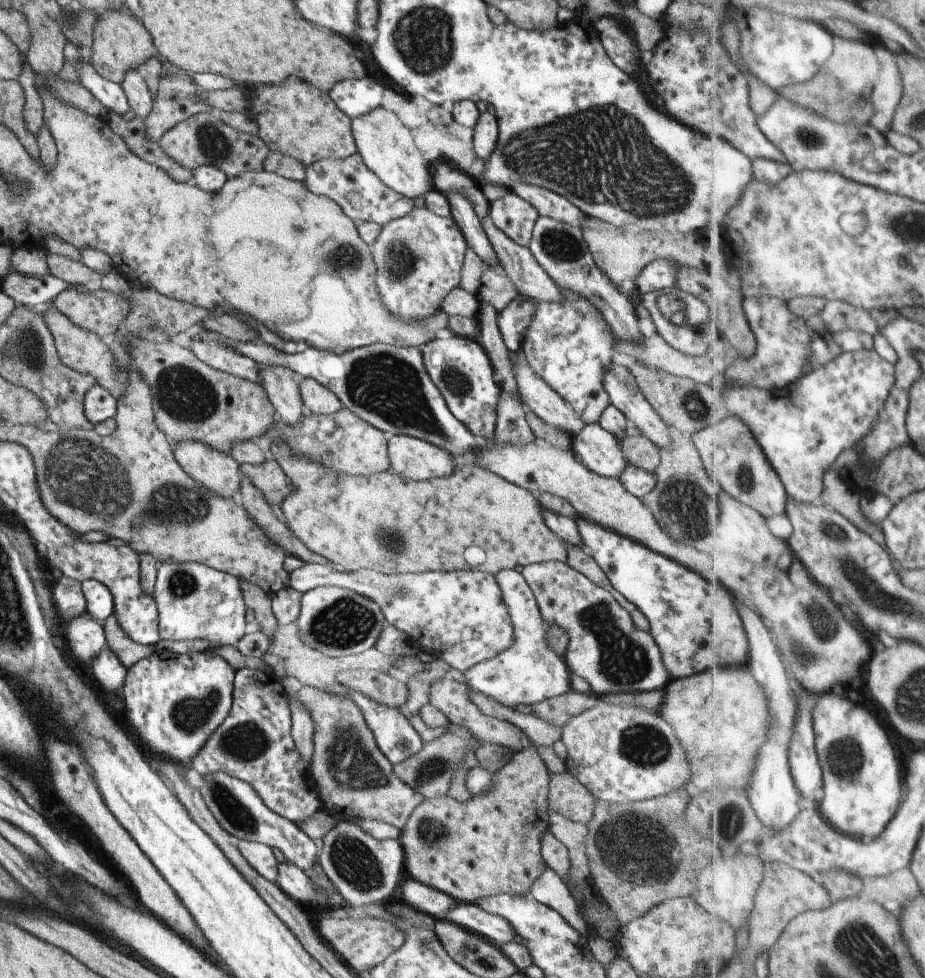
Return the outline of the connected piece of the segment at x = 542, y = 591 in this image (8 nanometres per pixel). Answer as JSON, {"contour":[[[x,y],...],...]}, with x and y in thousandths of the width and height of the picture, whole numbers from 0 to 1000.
{"contour":[[[612,575],[571,577],[564,581],[563,589],[581,615],[587,636],[604,640],[613,648],[611,681],[617,690],[635,696],[640,710],[716,706],[724,696],[703,646],[690,643],[680,628],[652,601],[643,599]]]}

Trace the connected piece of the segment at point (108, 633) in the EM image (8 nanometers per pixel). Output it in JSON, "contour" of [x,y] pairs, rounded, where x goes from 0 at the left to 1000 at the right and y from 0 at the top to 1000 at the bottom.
{"contour":[[[122,628],[112,634],[110,643],[118,665],[126,671],[129,677],[131,677],[135,683],[139,683],[139,681],[144,681],[146,677],[155,675],[157,671],[170,667],[168,660],[157,661],[146,658],[144,654],[139,654],[139,650],[129,642],[126,632],[124,632]]]}

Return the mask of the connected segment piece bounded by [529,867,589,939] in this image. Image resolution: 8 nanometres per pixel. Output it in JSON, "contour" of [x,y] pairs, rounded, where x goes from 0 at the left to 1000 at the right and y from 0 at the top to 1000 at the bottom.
{"contour":[[[594,887],[589,888],[583,894],[583,898],[574,904],[572,916],[600,930],[619,951],[624,951],[630,959],[637,959],[632,941],[628,939],[622,920],[606,902],[606,898]]]}

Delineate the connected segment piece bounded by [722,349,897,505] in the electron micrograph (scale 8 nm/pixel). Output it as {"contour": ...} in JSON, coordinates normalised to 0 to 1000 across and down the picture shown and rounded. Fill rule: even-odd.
{"contour":[[[945,357],[912,360],[901,370],[872,381],[846,399],[831,401],[823,397],[797,397],[792,391],[782,393],[781,399],[789,425],[799,425],[805,429],[805,434],[810,434],[811,442],[814,442],[827,466],[830,466],[831,472],[848,492],[854,509],[870,515],[888,516],[892,501],[891,489],[896,479],[905,472],[909,463],[933,450],[944,434],[948,434],[966,393],[970,393],[970,376]]]}

